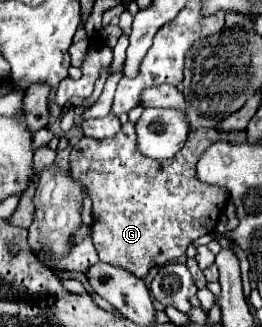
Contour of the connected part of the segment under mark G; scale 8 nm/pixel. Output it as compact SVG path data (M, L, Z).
M133 122L123 124L119 134L107 140L81 138L71 150L69 170L91 196L91 238L99 260L145 278L151 266L181 258L191 242L213 232L229 200L229 192L227 188L199 182L195 164L211 144L221 140L241 142L245 136L245 132L223 132L217 128L193 130L187 144L169 160L151 160L137 150Z

